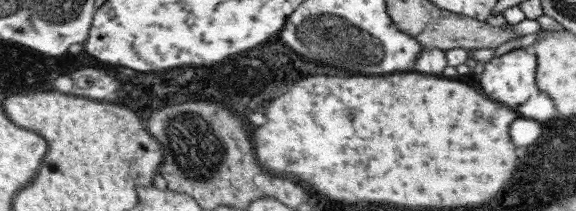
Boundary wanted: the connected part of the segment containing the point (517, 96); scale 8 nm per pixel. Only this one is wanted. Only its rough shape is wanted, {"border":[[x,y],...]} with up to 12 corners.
{"border":[[526,47],[494,56],[477,76],[486,97],[524,119],[556,117]]}

